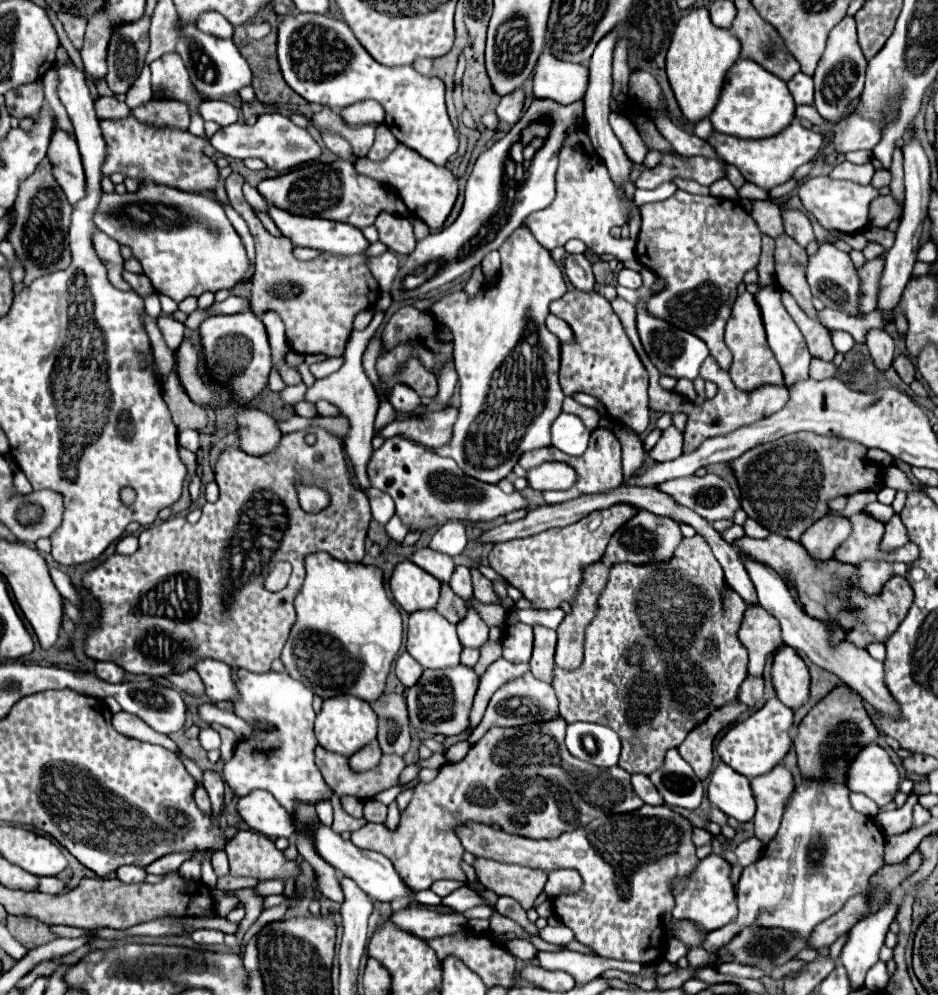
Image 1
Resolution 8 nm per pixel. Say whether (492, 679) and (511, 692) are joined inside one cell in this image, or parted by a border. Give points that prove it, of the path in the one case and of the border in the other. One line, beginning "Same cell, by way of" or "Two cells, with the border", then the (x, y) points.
Two cells, with the border (472, 729), (480, 724), (492, 695), (502, 685), (524, 677), (529, 670)

